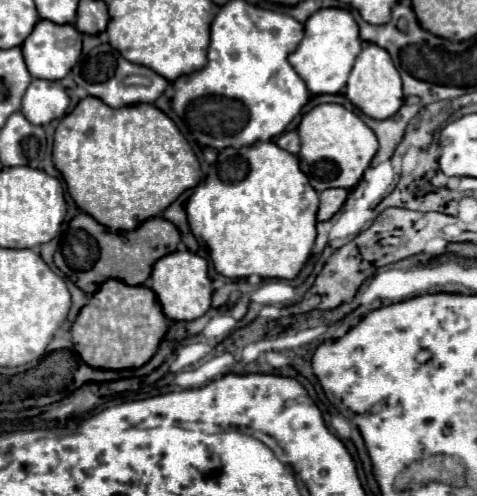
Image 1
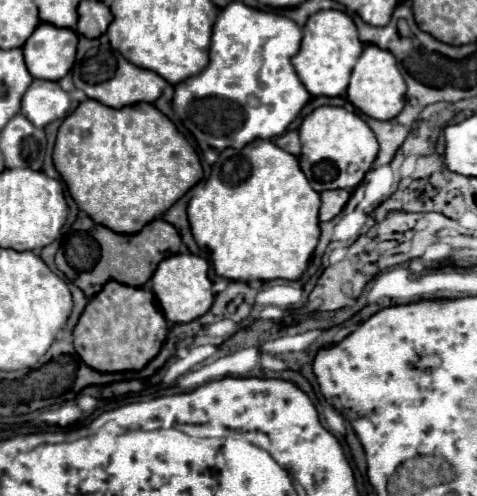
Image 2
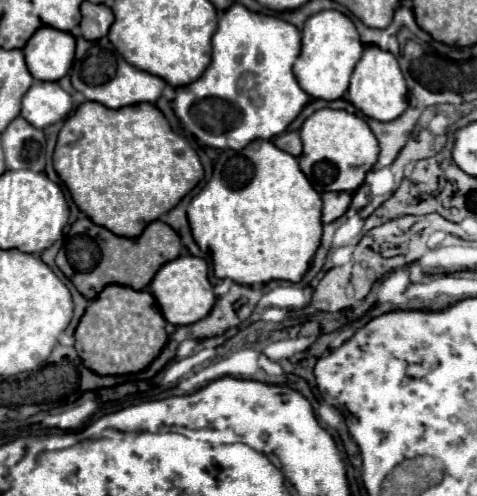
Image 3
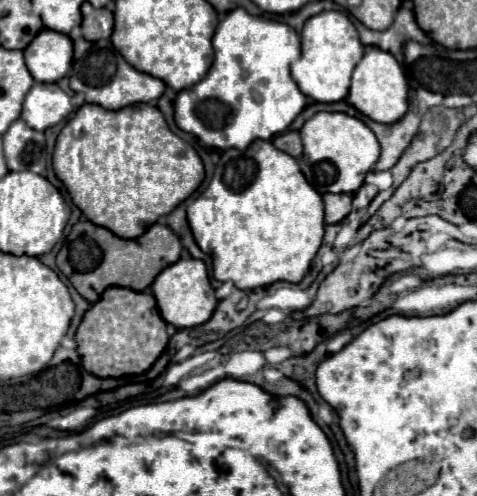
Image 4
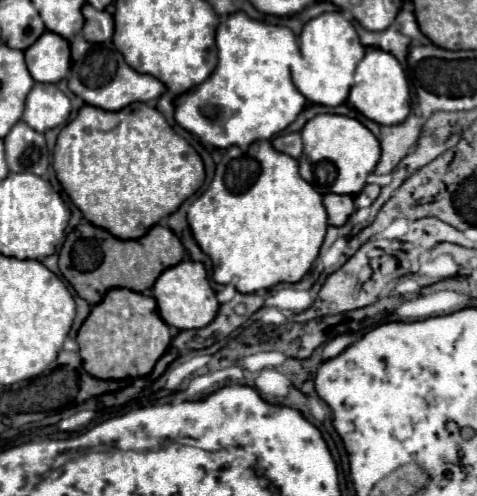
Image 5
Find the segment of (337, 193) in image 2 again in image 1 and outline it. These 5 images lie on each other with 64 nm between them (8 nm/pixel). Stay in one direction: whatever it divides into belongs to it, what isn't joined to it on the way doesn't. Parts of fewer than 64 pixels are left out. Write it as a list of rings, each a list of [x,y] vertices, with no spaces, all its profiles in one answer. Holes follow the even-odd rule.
[[[328,188],[324,192],[320,192],[320,210],[318,210],[318,220],[328,220],[332,218],[340,206],[344,204],[348,196],[346,188]]]

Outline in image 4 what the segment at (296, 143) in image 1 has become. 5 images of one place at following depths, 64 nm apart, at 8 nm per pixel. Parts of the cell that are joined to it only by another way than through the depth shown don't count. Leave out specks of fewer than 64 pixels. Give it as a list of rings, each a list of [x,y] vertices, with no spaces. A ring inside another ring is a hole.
[[[284,132],[284,134],[276,136],[272,140],[272,144],[278,150],[282,150],[282,152],[294,156],[294,158],[298,158],[302,154],[302,142],[300,142],[300,134],[298,132]]]

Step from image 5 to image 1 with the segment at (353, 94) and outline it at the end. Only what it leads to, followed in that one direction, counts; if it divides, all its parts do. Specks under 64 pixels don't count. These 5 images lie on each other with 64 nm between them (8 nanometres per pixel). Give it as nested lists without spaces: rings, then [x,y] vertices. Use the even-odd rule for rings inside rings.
[[[368,42],[362,46],[362,52],[358,54],[356,64],[348,76],[346,98],[370,118],[384,120],[398,112],[398,108],[404,102],[402,80],[400,80],[400,74],[396,70],[392,58],[388,56],[388,52],[384,52],[384,48],[380,48],[376,44],[368,44]]]

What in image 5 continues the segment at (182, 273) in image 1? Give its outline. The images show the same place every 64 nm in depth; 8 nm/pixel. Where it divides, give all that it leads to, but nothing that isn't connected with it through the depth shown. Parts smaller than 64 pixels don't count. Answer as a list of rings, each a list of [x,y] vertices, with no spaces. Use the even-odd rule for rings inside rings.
[[[188,258],[172,268],[166,268],[160,274],[160,278],[156,280],[152,292],[158,302],[160,318],[168,326],[174,326],[178,330],[192,330],[192,328],[202,328],[202,326],[210,324],[218,312],[218,306],[220,306],[214,290],[210,288],[204,264],[188,260]]]

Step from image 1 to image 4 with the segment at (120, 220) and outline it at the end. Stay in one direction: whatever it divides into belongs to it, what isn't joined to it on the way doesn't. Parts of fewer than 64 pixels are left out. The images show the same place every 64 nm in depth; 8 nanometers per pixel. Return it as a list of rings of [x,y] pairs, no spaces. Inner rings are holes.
[[[138,103],[110,112],[98,104],[84,104],[58,134],[52,166],[66,186],[72,202],[96,226],[104,226],[120,238],[138,238],[160,216],[170,214],[204,180],[204,166],[196,150],[178,138],[166,124],[162,112],[149,103]]]

